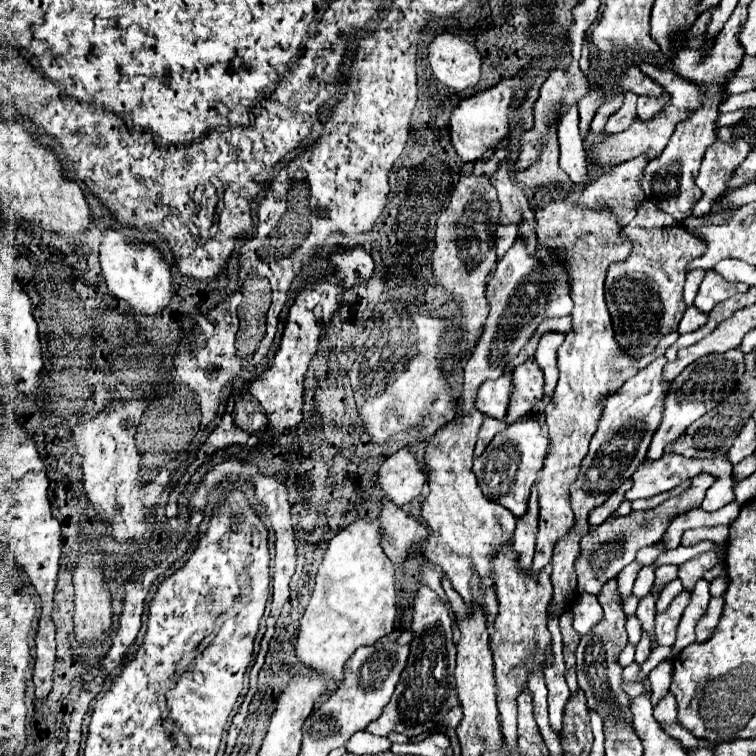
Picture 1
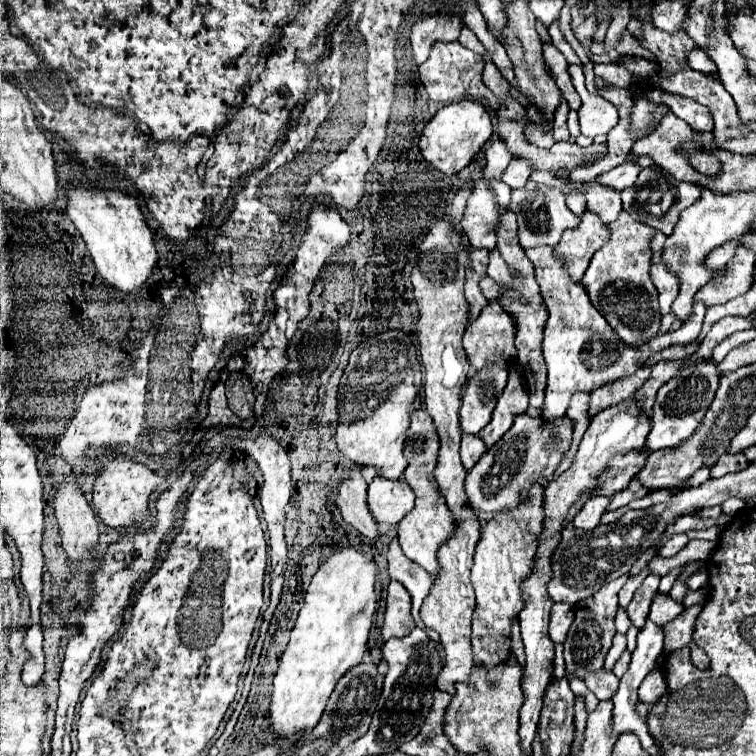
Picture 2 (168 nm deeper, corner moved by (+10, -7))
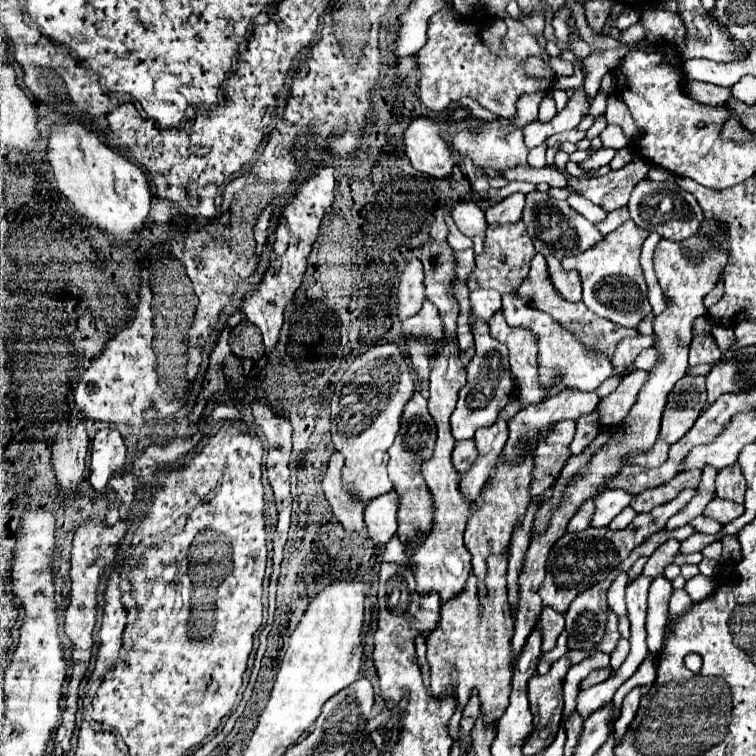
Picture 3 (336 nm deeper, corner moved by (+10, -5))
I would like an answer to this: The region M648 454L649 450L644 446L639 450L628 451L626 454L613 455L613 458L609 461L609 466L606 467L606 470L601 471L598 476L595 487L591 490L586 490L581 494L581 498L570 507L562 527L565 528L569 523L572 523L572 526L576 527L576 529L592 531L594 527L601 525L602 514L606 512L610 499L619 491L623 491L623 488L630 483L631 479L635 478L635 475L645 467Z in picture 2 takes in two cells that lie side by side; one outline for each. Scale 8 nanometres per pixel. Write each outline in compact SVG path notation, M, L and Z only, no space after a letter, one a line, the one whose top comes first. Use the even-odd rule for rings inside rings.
M644 446L639 450L628 451L626 454L613 455L609 461L609 466L598 476L595 487L586 490L581 494L581 498L570 507L562 527L567 527L573 521L575 515L578 515L581 507L591 497L606 496L612 498L619 491L623 491L631 479L635 478L635 475L645 467L648 454L649 450Z
M595 496L591 497L581 507L578 515L575 515L572 526L576 529L584 531L592 531L597 525L601 525L602 514L606 512L606 507L610 503L610 497L606 496Z

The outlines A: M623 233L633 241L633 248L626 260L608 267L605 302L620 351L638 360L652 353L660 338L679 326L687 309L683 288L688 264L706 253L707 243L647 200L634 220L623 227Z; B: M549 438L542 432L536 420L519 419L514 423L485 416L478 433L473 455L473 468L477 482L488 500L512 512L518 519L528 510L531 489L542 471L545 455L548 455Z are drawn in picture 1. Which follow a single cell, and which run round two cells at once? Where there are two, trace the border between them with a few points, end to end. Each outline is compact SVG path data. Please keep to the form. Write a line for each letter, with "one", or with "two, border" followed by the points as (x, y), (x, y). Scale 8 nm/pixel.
A: one
B: two, border (508, 424), (491, 439), (481, 454), (475, 457)

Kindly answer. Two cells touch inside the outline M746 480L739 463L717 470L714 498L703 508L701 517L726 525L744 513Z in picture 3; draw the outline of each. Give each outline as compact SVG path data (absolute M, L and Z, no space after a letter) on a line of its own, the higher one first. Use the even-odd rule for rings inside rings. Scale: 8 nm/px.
M739 463L717 470L714 496L743 504L746 487L746 480Z
M717 496L709 501L706 508L703 508L701 517L718 521L721 525L726 525L744 513L744 505L734 503L734 501L720 499Z

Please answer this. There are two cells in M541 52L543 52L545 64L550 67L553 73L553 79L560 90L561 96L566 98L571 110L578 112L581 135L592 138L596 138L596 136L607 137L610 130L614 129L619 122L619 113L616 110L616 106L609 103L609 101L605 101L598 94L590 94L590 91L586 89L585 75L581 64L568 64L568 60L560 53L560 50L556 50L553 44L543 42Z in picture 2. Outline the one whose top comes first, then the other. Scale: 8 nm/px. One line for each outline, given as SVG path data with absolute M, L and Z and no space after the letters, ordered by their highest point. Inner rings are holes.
M543 42L541 52L543 52L545 64L550 67L553 73L553 79L560 90L561 96L566 98L571 110L579 111L582 108L582 100L574 84L572 84L568 72L568 60L560 53L560 50L556 50L553 44Z
M569 63L568 72L572 84L582 100L582 108L577 111L579 116L581 135L596 138L607 137L610 130L614 129L619 122L619 113L616 106L605 101L598 94L590 94L586 89L584 73L581 64Z

